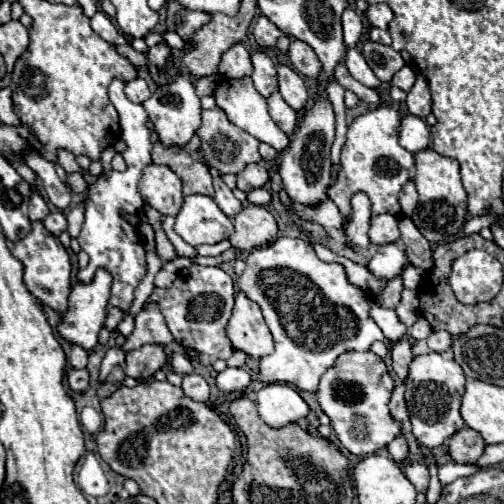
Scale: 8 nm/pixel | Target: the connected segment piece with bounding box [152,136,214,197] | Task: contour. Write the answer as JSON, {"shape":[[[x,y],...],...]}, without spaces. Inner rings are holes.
{"shape":[[[194,136],[188,146],[164,146],[160,140],[152,144],[152,162],[168,166],[172,172],[176,172],[182,180],[184,196],[190,194],[204,194],[213,197],[214,187],[208,168],[194,160],[190,154],[190,148],[200,146],[200,138]]]}

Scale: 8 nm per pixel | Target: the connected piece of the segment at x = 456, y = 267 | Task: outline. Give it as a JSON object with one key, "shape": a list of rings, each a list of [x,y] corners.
{"shape":[[[470,250],[452,264],[450,286],[458,302],[480,304],[492,300],[502,286],[500,262],[484,250]]]}

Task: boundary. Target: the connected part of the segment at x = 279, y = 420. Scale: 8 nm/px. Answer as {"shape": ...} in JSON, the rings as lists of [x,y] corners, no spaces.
{"shape":[[[288,384],[262,386],[256,392],[256,404],[260,418],[274,428],[282,428],[288,422],[298,422],[310,412],[308,404]]]}

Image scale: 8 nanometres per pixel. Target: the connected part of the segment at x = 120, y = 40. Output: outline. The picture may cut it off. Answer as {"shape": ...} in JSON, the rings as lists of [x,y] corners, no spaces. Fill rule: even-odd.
{"shape":[[[96,12],[94,14],[94,18],[92,18],[92,30],[100,38],[104,38],[106,42],[110,42],[110,44],[124,44],[126,36],[108,20],[108,16],[104,12]]]}

